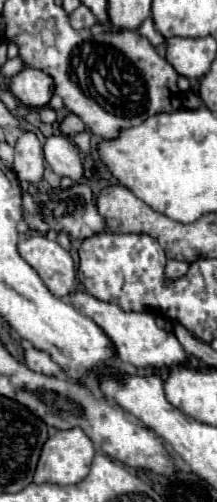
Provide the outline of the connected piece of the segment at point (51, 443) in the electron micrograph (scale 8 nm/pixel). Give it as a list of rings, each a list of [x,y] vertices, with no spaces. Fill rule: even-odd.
[[[57,430],[43,444],[33,482],[51,482],[59,486],[77,484],[89,474],[93,456],[93,442],[83,430]]]

